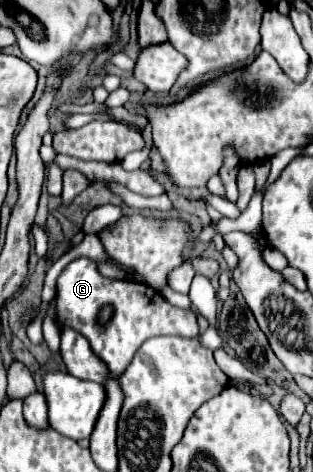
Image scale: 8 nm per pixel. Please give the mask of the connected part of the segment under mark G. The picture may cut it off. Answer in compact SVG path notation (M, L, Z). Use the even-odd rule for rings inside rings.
M76 258L72 260L58 276L56 280L56 322L60 328L72 328L76 332L80 332L92 346L92 350L108 364L108 370L112 376L120 376L128 364L132 362L132 356L136 354L136 350L152 336L179 336L182 338L196 338L198 336L198 324L196 324L196 314L192 310L182 310L176 308L172 304L168 304L162 294L158 294L154 288L142 284L142 282L120 282L114 278L106 278L100 274L96 262L88 260L88 258ZM104 304L112 304L114 306L114 318L110 320L110 324L106 328L100 328L96 322L98 310Z

